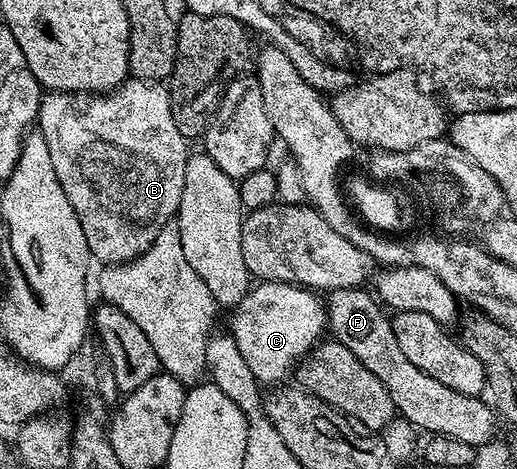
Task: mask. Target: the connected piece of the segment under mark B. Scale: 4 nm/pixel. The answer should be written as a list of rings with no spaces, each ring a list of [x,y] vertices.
[[[126,79],[124,84],[104,94],[86,94],[83,92],[51,92],[46,91],[41,97],[41,105],[37,111],[36,127],[47,138],[47,150],[51,150],[51,162],[55,165],[55,174],[59,178],[59,186],[63,186],[63,194],[67,194],[67,202],[71,202],[71,210],[79,218],[83,226],[83,238],[87,238],[90,257],[94,261],[102,260],[102,265],[125,264],[143,254],[159,238],[159,230],[177,215],[180,194],[183,192],[184,167],[190,156],[190,149],[185,149],[187,138],[179,134],[179,126],[175,126],[175,118],[171,114],[171,98],[168,87],[156,80]]]

